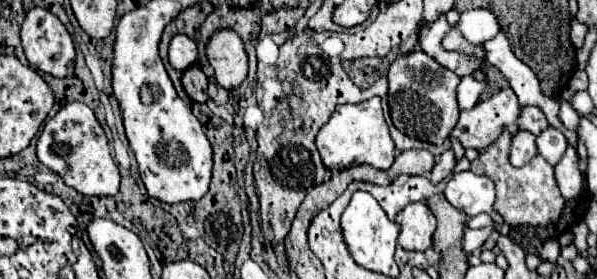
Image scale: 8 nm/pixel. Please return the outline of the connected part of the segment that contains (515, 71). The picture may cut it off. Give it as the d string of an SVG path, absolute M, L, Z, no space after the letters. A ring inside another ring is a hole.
M501 31L495 39L487 41L485 45L485 53L487 53L487 63L497 67L501 71L501 75L509 81L511 89L515 91L515 95L519 97L519 103L521 105L537 105L543 109L543 113L547 115L547 121L551 125L555 125L559 131L565 133L565 137L569 139L569 143L573 143L577 147L577 133L571 133L567 131L557 113L559 113L559 99L551 99L551 97L545 97L539 89L539 81L535 77L535 73L523 65L513 53L511 53L511 47L509 47L509 41L505 37L505 33Z

